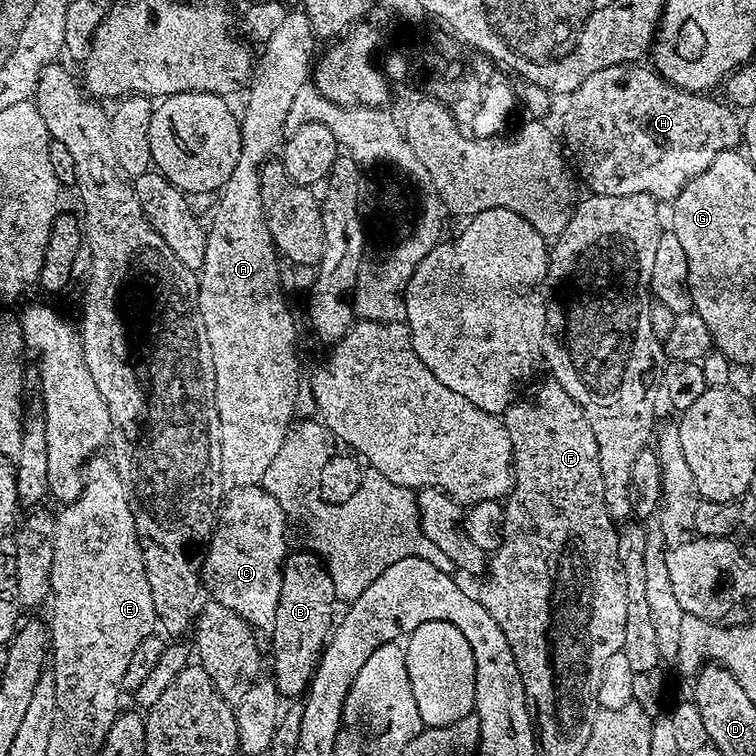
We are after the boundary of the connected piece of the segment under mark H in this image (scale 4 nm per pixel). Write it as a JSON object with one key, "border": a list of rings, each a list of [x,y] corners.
{"border":[[[615,64],[614,66],[604,67],[602,70],[598,70],[597,73],[589,76],[589,78],[586,78],[586,82],[582,82],[578,86],[578,90],[569,93],[565,101],[567,104],[562,118],[562,140],[579,181],[584,186],[586,184],[591,189],[590,192],[593,195],[625,197],[626,194],[646,193],[650,194],[658,202],[664,202],[664,200],[665,202],[671,202],[675,200],[688,183],[713,164],[713,160],[718,153],[731,151],[735,147],[732,140],[733,109],[727,103],[721,102],[722,104],[720,104],[710,99],[709,95],[703,93],[688,92],[669,83],[651,67],[648,68],[642,67],[642,64]]]}

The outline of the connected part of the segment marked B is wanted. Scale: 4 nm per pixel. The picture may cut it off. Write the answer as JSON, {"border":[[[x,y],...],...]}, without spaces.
{"border":[[[312,550],[289,551],[288,559],[284,561],[282,594],[278,594],[278,610],[270,629],[276,650],[274,679],[281,697],[300,698],[307,693],[333,631],[332,607],[337,604],[334,582],[324,560]]]}

